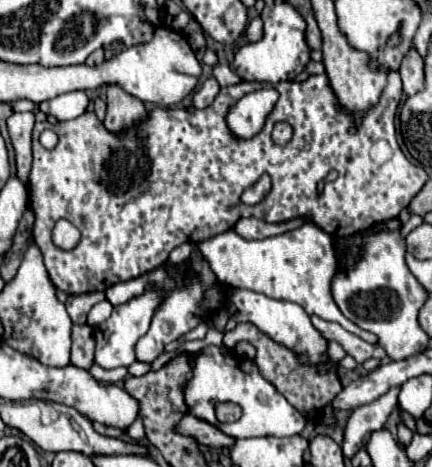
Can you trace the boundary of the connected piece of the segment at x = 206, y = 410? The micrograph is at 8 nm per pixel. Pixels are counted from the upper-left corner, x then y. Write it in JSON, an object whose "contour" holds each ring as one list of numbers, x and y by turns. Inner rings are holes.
{"contour":[[207,345,199,353,195,353,193,361,193,377,185,385,185,405,189,415,217,427,225,435,239,439,239,437,263,437,263,435,277,435,277,437,291,437,299,435,307,419,287,403,277,389,259,373,257,365,251,359,241,359,233,353,223,353,219,347],[219,401,231,401,243,407,243,417,235,423,219,423,215,417,215,405]]}

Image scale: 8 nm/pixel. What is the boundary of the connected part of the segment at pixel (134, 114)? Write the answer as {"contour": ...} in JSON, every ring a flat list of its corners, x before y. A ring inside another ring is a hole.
{"contour":[[109,85,107,89,107,117,103,121,109,133,121,133,135,123,143,121,147,115,143,101,125,93,119,85]]}

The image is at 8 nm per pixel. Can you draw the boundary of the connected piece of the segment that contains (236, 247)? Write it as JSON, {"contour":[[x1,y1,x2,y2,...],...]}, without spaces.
{"contour":[[305,223,293,231,261,241,247,241,239,237,233,229,229,229,199,243,197,247,205,257,205,261,209,263,211,271,217,275,219,283,227,287,251,289,255,293,263,293,273,299,293,301,301,305,307,311,307,315,319,315,325,321,335,321,343,329,365,339,367,343,377,343,377,337,373,333,359,329,337,309,329,293,329,281,337,271,333,239,315,223]]}

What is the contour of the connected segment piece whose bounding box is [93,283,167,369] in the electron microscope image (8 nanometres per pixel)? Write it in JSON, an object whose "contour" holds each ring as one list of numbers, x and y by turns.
{"contour":[[151,283,141,295,129,299,123,305,117,305,113,309,111,317,93,329,95,341,97,341,95,365,99,365,103,369,115,369,115,367,129,367,131,363,135,363,135,345,147,333,151,319,153,319,157,307,165,301,165,297,167,297,167,291,163,287]]}

